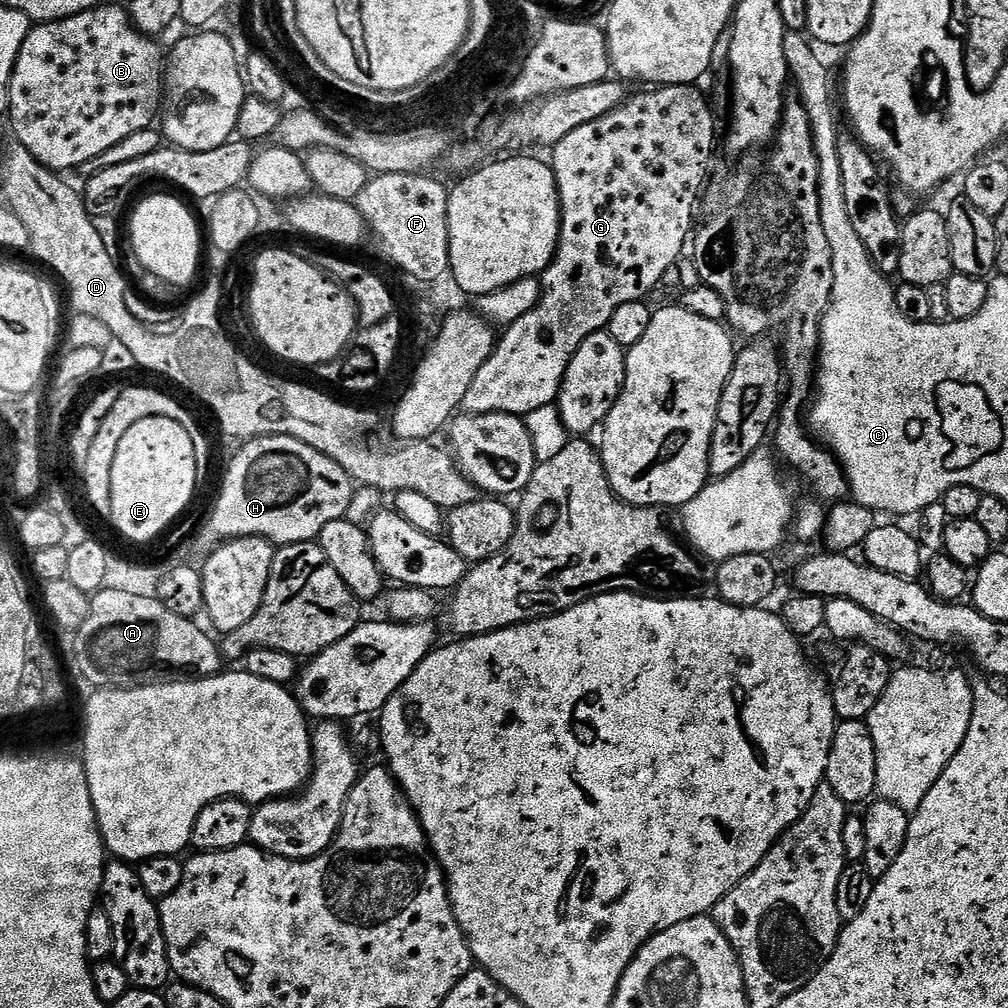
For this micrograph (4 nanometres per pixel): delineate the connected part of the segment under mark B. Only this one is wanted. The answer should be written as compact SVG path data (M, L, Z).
M105 2L102 6L86 10L77 16L68 16L64 20L49 20L37 23L28 31L26 42L22 42L22 50L18 54L18 62L12 71L10 86L8 87L8 110L7 119L12 119L12 132L20 139L19 147L23 151L29 152L39 164L45 168L52 169L57 174L68 174L71 170L78 170L90 158L98 158L98 154L106 154L110 146L118 146L130 134L138 134L138 130L146 130L157 123L158 113L162 108L162 93L164 91L164 74L166 71L166 60L160 56L160 48L156 45L157 41L151 36L145 36L143 32L137 30L132 23L129 13L124 12L118 5L112 2Z

